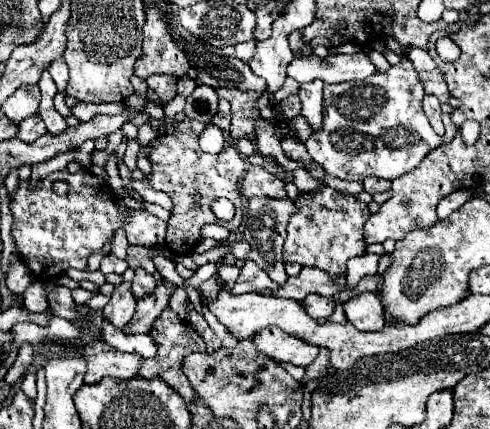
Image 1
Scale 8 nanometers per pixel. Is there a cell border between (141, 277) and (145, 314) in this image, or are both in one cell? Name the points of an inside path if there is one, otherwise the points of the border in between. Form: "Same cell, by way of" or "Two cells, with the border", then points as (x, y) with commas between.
Two cells, with the border (136, 299), (141, 299), (143, 298), (143, 296), (148, 296), (149, 294), (152, 294), (154, 291), (156, 291), (158, 282)

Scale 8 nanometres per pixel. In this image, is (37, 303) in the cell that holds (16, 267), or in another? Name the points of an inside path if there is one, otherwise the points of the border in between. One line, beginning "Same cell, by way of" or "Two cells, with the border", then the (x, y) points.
Two cells, with the border (21, 298), (23, 292), (25, 292), (25, 290), (29, 287), (29, 284), (32, 284), (35, 280)

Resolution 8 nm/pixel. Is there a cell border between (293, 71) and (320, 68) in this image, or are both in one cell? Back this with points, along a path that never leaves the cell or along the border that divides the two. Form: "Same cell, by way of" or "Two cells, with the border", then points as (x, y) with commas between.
Same cell, by way of (307, 70)

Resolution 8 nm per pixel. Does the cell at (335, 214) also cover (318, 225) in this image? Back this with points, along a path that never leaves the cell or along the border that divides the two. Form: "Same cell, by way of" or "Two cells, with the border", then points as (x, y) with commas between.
Same cell, by way of (324, 215)

